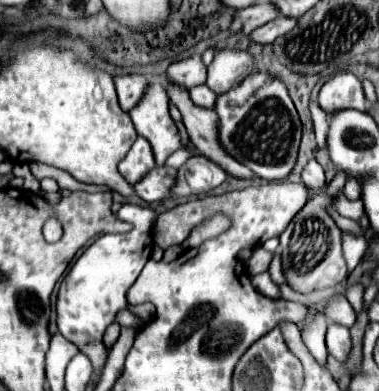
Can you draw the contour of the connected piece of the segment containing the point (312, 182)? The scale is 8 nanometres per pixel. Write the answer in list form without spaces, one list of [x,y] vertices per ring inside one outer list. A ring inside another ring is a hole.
[[[311,160],[311,162],[305,166],[301,178],[303,178],[303,184],[305,184],[307,188],[319,190],[319,188],[325,186],[325,174],[323,174],[323,168],[321,168],[315,160]]]

